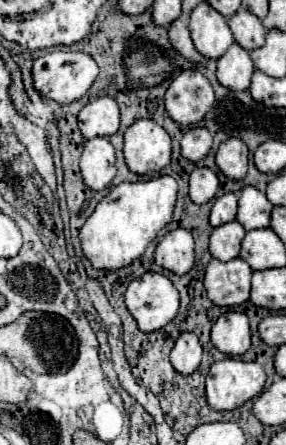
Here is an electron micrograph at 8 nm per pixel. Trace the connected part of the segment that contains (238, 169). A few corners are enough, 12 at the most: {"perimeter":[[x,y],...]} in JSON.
{"perimeter":[[232,137],[220,143],[216,165],[240,181],[246,175],[248,147]]}

